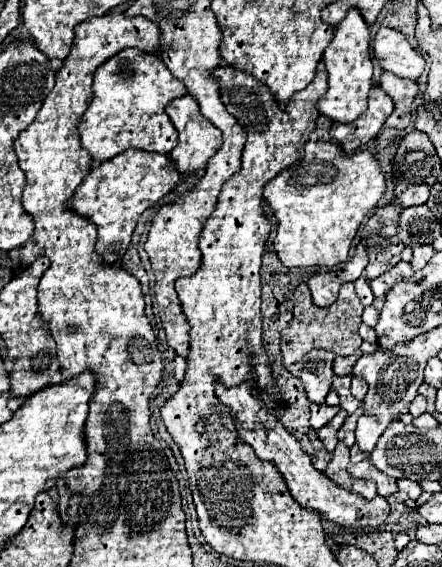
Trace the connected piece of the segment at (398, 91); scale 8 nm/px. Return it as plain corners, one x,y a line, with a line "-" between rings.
384,72
380,78
380,88
390,94
390,98
394,100
394,112
386,118
388,128
398,128
404,130
408,128
410,120
412,120
412,102
418,94
418,84
406,78
400,78
392,72

